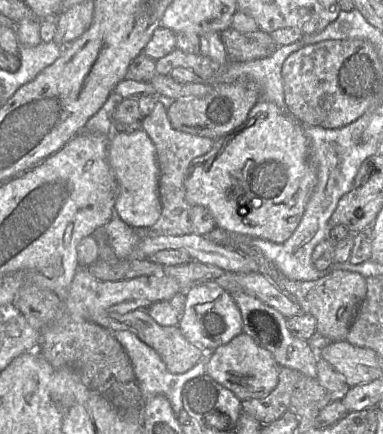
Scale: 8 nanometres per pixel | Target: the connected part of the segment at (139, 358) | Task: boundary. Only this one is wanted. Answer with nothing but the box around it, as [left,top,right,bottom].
[113,330,212,415]

